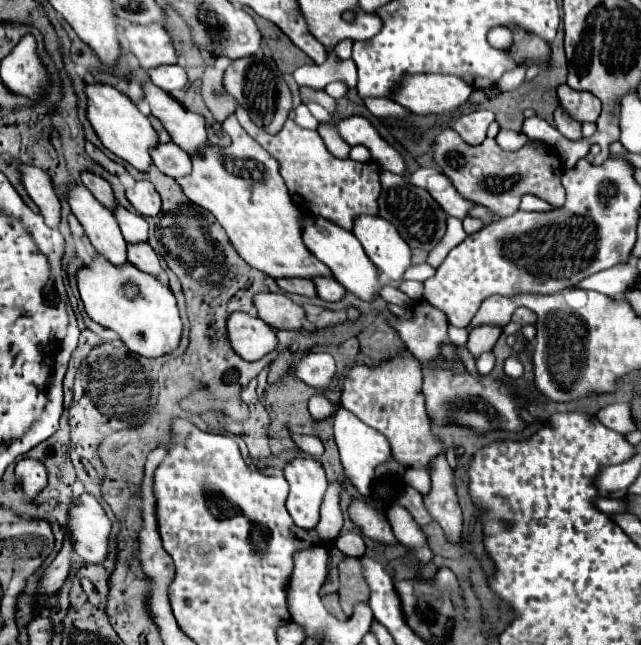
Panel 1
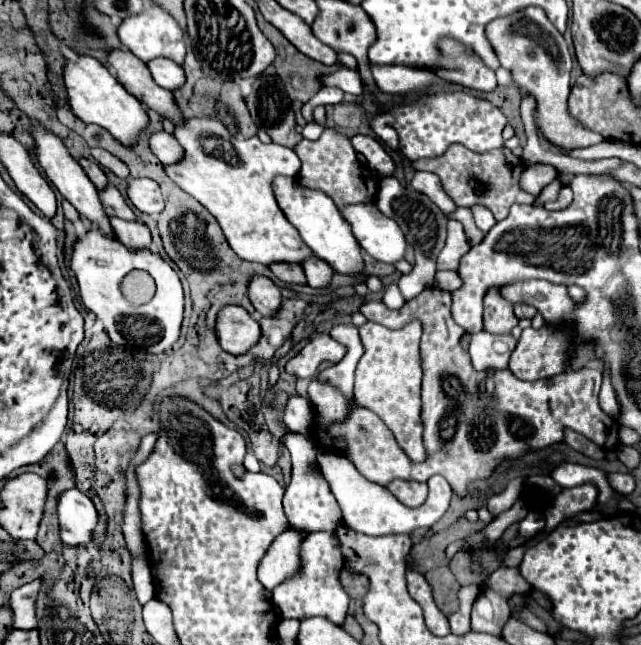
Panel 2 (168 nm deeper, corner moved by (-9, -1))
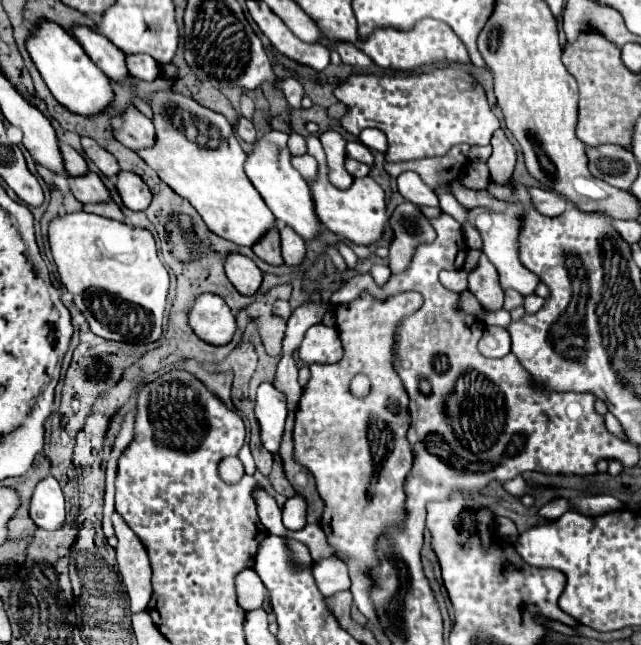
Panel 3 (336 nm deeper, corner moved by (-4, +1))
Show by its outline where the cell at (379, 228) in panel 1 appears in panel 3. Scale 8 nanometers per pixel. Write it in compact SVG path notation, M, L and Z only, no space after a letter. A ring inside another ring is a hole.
M307 136L307 152L317 160L319 164L319 176L317 180L309 182L309 188L311 188L311 196L313 196L313 204L315 204L315 212L317 212L317 218L321 220L323 226L327 226L333 234L337 236L343 236L355 244L361 244L361 246L369 246L373 242L377 242L383 234L383 226L387 222L387 214L385 214L385 194L381 190L381 186L365 176L365 178L359 178L353 182L351 188L347 190L339 190L335 188L329 178L327 178L327 160L325 160L325 152L323 152L323 146L319 142L317 136Z

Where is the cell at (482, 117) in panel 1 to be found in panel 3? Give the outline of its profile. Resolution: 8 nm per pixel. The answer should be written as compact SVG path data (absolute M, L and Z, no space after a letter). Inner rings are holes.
M433 68L425 74L411 74L411 76L375 76L375 74L351 74L343 84L335 88L335 98L347 106L347 112L341 118L341 126L359 136L365 128L379 128L385 132L389 150L389 162L403 162L403 160L417 160L429 156L441 156L455 144L479 144L487 146L493 132L499 128L499 120L487 104L487 96L483 86L465 70L461 68Z

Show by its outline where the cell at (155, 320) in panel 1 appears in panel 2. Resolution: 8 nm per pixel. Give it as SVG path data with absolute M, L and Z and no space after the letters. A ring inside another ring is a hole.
M92 228L82 240L74 244L70 268L74 270L78 280L82 304L104 322L104 328L114 344L126 346L130 350L144 350L148 354L162 354L170 350L180 338L180 326L184 318L184 292L178 274L162 256L150 250L126 250L126 246L118 242L118 238L106 238L102 236L102 232ZM136 268L146 270L156 280L158 288L156 296L142 306L132 306L120 292L122 274L128 274Z

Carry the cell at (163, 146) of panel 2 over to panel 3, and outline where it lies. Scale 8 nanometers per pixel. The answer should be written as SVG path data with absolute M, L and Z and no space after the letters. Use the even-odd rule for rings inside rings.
M127 106L121 112L123 124L119 128L111 128L113 136L131 150L141 150L153 144L153 122L143 116L135 106Z

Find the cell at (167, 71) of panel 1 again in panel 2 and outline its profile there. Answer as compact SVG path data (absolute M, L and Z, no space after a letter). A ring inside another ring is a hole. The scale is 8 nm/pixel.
M156 58L154 62L148 62L148 68L150 68L156 84L166 90L174 92L186 84L186 74L184 74L182 66L178 66L176 62L170 62L166 58Z

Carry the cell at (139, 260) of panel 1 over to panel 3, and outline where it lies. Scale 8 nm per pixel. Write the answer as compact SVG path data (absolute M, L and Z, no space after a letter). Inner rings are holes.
M113 200L97 202L97 204L85 204L83 210L91 212L91 214L101 214L105 218L113 218L113 220L121 220L123 222L123 212L119 210L119 206Z

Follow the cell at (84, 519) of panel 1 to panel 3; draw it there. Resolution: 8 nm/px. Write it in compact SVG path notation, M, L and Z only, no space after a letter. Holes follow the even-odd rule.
M53 476L43 478L31 496L29 516L37 528L57 530L65 520L65 498L59 482Z

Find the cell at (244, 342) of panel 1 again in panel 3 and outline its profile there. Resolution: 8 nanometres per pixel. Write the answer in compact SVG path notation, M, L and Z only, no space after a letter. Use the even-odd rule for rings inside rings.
M201 294L195 298L187 314L189 328L207 344L227 344L235 332L235 316L229 312L225 300L215 294Z

